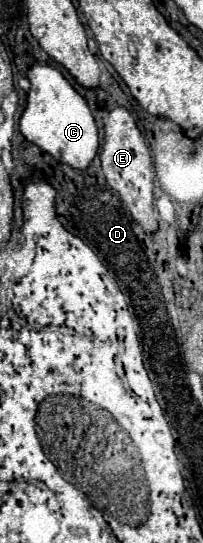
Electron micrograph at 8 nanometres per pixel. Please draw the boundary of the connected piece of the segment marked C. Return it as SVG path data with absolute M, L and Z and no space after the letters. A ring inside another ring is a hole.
M44 63L34 65L28 71L28 77L32 81L32 89L28 93L28 107L18 123L20 133L28 143L52 155L56 161L84 171L100 149L98 129L88 103L84 101L84 97L78 95L78 91L56 67Z

